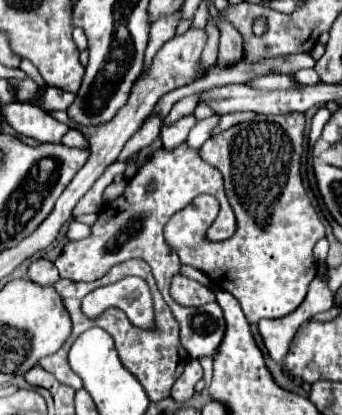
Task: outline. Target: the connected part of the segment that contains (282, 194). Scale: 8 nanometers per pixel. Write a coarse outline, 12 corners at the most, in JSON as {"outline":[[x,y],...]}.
{"outline":[[257,114],[199,154],[233,238],[171,246],[249,324],[297,310],[325,236],[305,118]]}

